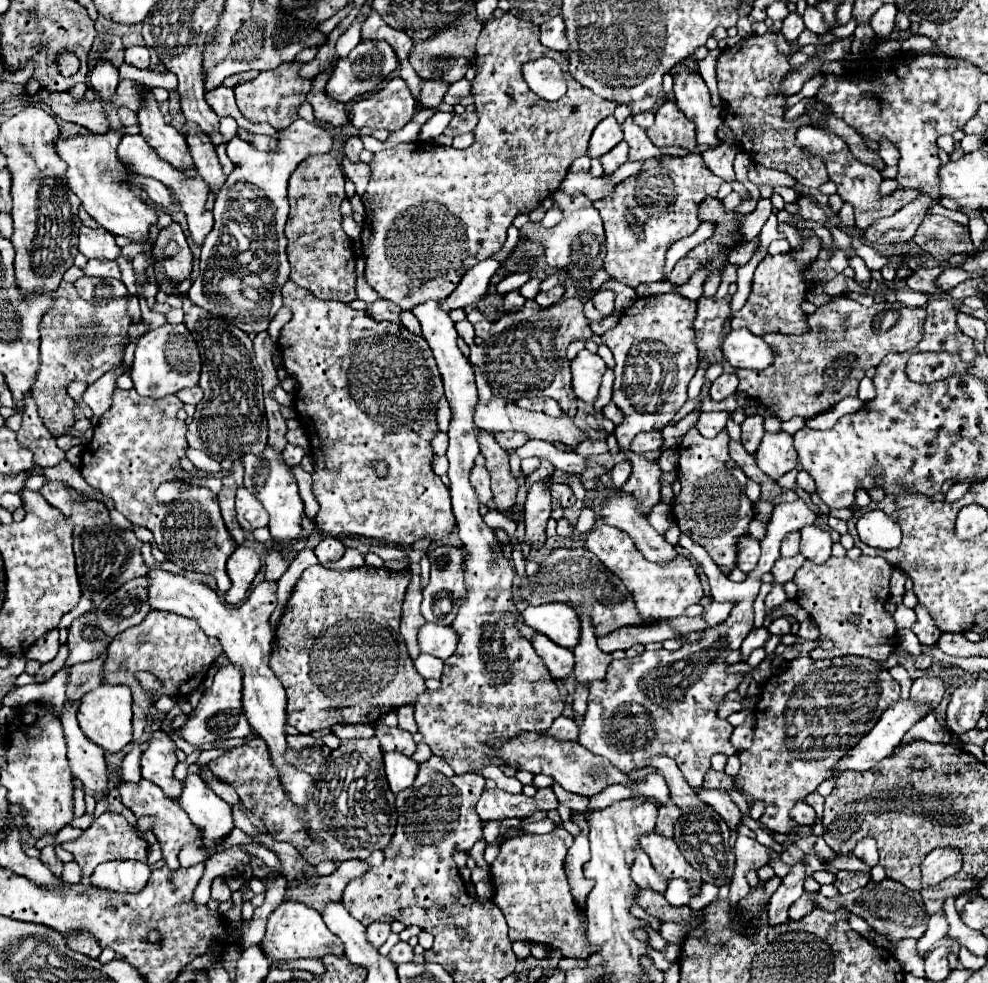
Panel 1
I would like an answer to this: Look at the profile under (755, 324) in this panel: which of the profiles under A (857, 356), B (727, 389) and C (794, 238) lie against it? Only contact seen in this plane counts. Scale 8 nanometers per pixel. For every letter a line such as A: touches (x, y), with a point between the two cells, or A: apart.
A: touches (792, 334)
B: apart
C: touches (799, 235)

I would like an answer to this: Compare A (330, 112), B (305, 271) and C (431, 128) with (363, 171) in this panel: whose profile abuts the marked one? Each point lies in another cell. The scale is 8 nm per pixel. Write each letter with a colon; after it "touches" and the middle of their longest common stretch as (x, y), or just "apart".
A: apart
B: touches (342, 169)
C: apart

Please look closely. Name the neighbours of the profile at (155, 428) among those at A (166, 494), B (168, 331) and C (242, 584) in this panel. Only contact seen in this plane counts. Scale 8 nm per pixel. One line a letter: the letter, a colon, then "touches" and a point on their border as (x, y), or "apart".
A: touches (172, 501)
B: touches (151, 397)
C: touches (226, 569)

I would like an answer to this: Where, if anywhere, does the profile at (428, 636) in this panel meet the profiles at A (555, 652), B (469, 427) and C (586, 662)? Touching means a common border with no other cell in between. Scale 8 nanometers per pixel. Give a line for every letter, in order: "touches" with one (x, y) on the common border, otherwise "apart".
A: apart
B: touches (456, 643)
C: apart

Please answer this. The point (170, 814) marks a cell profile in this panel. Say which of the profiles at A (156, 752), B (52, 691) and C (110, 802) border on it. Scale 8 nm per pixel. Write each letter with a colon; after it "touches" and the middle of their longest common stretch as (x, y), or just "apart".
A: touches (160, 788)
B: apart
C: touches (124, 804)

